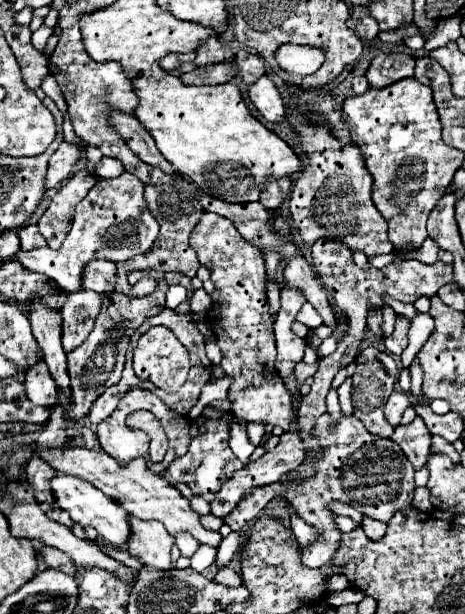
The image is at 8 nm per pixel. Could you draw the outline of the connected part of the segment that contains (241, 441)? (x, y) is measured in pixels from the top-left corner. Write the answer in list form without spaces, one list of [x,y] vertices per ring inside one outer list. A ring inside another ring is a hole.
[[[232,418],[232,426],[230,426],[230,448],[232,452],[244,462],[248,464],[248,458],[250,454],[254,452],[254,444],[248,440],[248,434],[246,434],[246,422],[240,422],[238,418]]]

